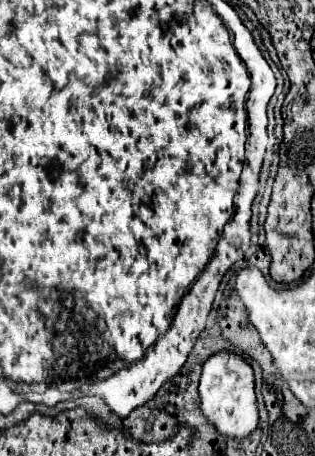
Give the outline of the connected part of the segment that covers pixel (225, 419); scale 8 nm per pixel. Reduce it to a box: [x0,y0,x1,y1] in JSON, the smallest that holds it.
[200,351,258,439]

